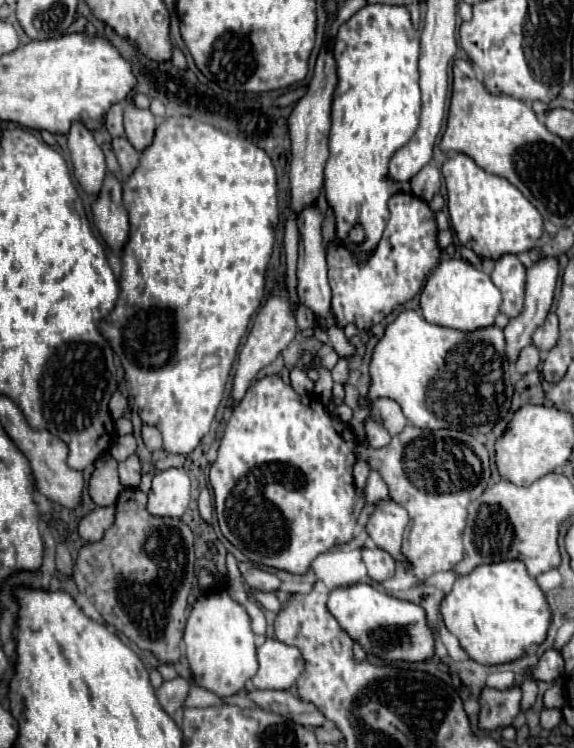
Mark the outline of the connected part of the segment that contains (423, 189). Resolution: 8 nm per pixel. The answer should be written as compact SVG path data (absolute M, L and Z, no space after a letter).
M432 164L424 166L412 180L412 194L418 196L420 200L426 200L430 202L434 198L434 194L440 190L440 184L442 184L442 176L440 176L440 170Z

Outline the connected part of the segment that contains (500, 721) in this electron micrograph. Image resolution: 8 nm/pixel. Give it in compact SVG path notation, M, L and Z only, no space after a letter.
M518 686L498 692L494 688L484 688L480 696L480 720L478 726L484 730L496 730L498 726L510 726L520 714L522 692Z

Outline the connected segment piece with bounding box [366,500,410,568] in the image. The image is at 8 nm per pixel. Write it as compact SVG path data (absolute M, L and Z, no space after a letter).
M392 500L378 502L376 512L366 524L366 532L374 540L374 544L386 550L396 560L396 564L400 564L402 568L410 568L408 560L404 558L400 550L402 532L406 524L408 524L408 512L400 504L394 504Z

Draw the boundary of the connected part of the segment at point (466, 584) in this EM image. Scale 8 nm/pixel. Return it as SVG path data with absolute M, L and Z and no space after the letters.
M522 560L486 564L486 566L474 568L466 576L458 576L452 592L446 594L446 598L442 600L440 612L446 628L460 640L468 656L480 664L506 664L506 662L518 660L530 646L538 646L546 640L546 632L552 622L548 600L540 590L536 578L532 578L526 572L526 566Z

